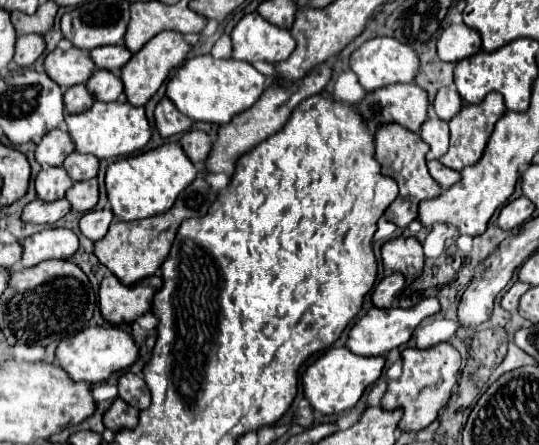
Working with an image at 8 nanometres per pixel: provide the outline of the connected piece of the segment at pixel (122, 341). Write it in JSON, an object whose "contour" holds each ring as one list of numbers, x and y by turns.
{"contour":[[114,326,84,328,78,334,60,340,60,344,56,348,56,362,60,364,60,368,66,370,74,382,86,382,86,384,104,382,114,372,130,368,134,364,136,356,138,356,138,348,134,344,134,338,128,332,114,328]]}

